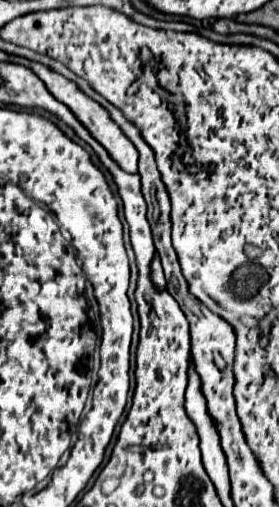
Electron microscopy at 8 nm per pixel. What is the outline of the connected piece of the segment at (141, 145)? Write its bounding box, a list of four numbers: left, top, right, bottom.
[75,77,171,245]

